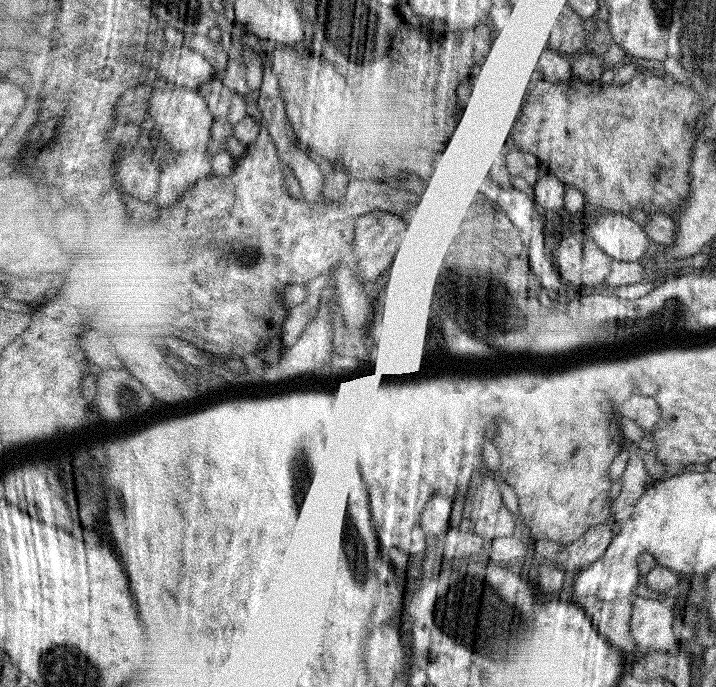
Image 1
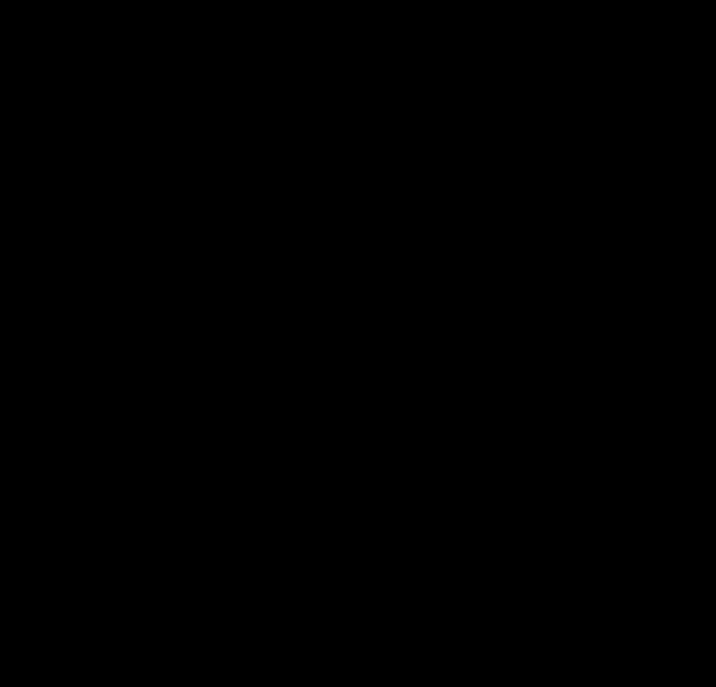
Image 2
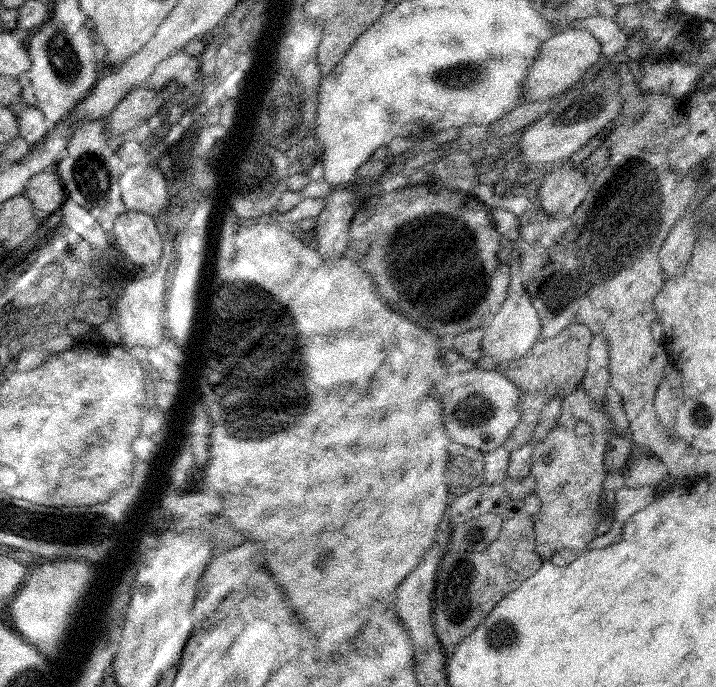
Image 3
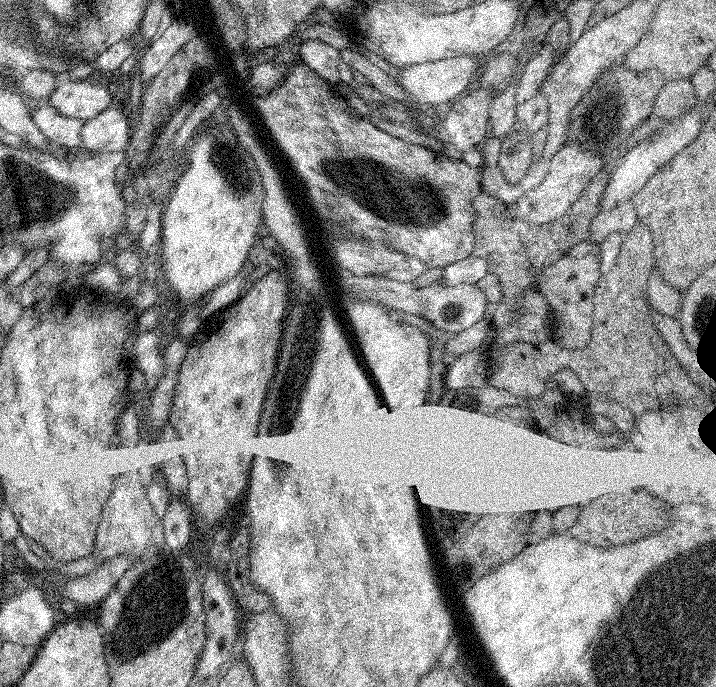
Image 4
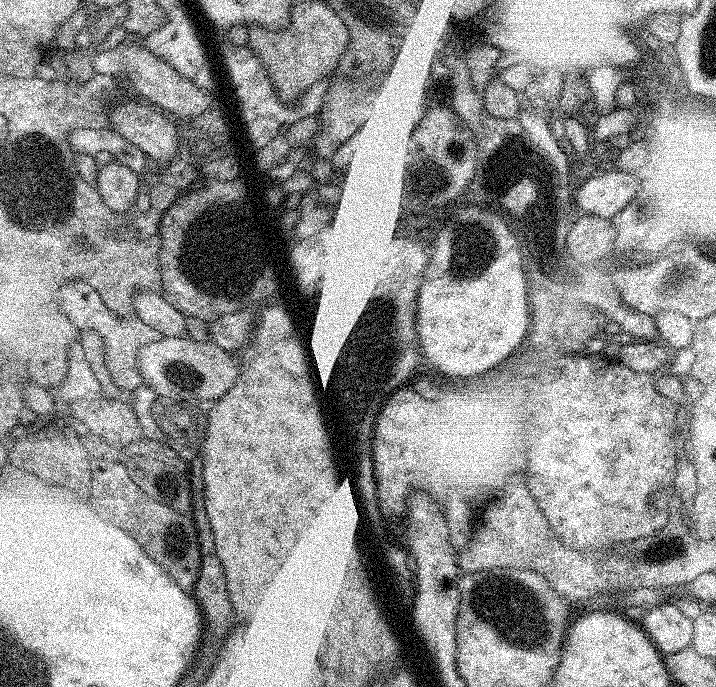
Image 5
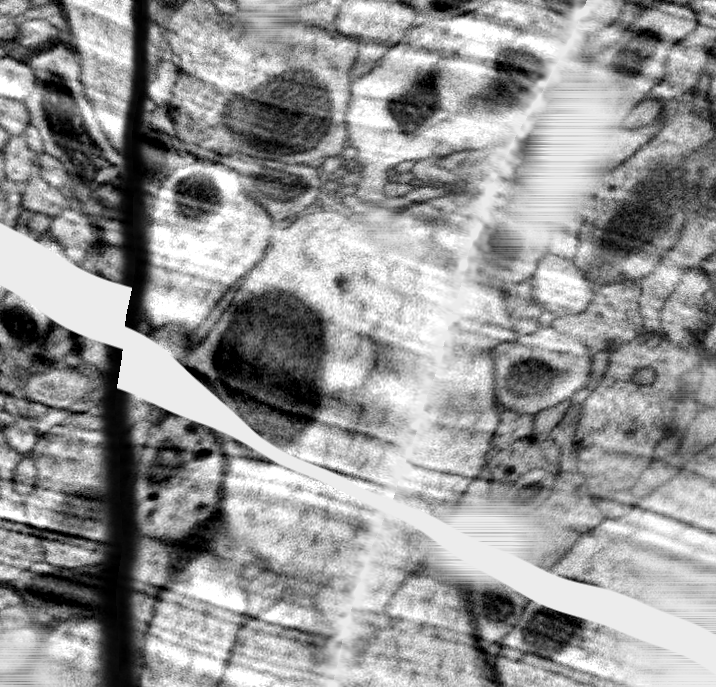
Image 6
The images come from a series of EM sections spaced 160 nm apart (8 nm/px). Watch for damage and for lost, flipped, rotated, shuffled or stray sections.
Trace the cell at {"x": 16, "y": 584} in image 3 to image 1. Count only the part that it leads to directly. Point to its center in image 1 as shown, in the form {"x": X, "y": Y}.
{"x": 689, "y": 521}

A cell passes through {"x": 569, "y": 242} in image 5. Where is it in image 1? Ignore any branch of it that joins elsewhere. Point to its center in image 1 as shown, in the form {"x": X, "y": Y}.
{"x": 580, "y": 262}

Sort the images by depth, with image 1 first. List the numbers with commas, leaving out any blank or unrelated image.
1, 4, 5, 3, 6

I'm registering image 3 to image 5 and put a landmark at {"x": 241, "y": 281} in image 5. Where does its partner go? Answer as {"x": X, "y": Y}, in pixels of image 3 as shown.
{"x": 405, "y": 301}

